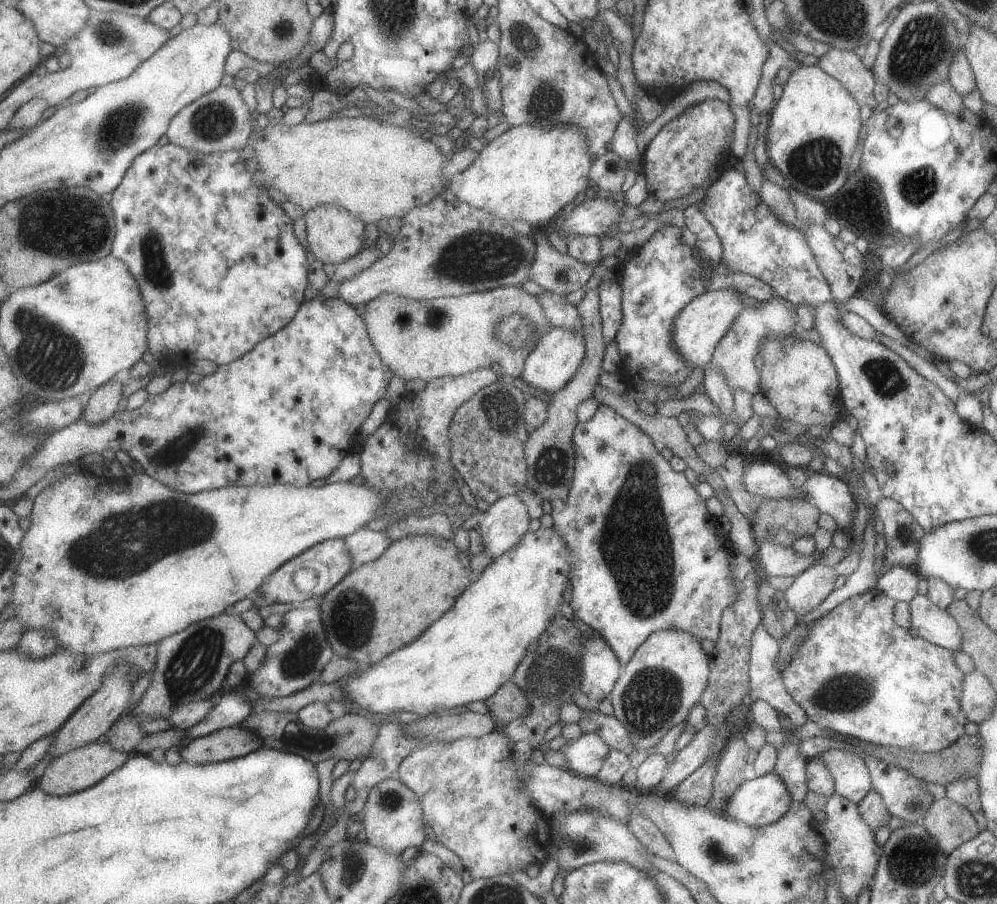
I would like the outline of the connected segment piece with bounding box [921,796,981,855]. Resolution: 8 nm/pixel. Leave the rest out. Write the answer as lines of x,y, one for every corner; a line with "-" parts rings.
947,796
932,802
921,824
948,855
981,833
970,811

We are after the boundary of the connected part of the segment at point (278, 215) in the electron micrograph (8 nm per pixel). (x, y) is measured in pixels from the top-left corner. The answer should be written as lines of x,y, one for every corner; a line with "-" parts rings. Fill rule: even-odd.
171,141
163,146
156,145
137,158
125,181
113,193
111,204
114,205
118,224
113,255
126,262
141,283
142,294
146,298
146,310
150,316
150,351
155,359
168,368
179,365
194,368
195,360
204,359
212,360
220,366
232,364
246,354
254,352
266,338
290,326
302,310
302,306
306,304
306,292
310,286
310,249
305,241
296,236
292,216
282,208
282,204
270,198
268,194
270,188
265,182
261,186
261,183
256,181
256,172
250,172
251,169
246,166
246,163
251,162
250,158
243,160
242,152
243,150
228,150
228,152
204,154
204,152
190,151
186,146

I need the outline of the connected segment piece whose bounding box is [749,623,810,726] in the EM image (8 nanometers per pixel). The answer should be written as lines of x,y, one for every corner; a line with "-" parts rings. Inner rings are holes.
763,623
756,626
754,634
752,634
751,650
750,650
750,667
749,667
749,680
750,680
750,698
755,700
765,700
775,708
778,712
783,712
790,718
797,726
803,726
806,722
809,722
809,718
798,703
794,702
794,699
790,696
788,690
784,686
782,680
781,670
778,670
776,666
776,658
778,658
778,652
780,652
779,641
772,638

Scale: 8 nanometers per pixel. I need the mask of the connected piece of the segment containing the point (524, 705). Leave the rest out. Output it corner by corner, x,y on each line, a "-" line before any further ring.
510,680
486,701
488,709
496,718
500,727
507,726
518,718
532,714
532,704
528,700
528,694
514,680

